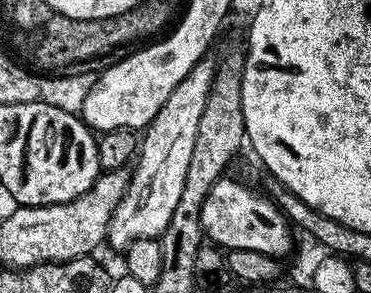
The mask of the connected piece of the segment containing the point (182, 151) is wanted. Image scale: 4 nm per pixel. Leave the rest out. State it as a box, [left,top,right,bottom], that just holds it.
[106,55,215,251]

